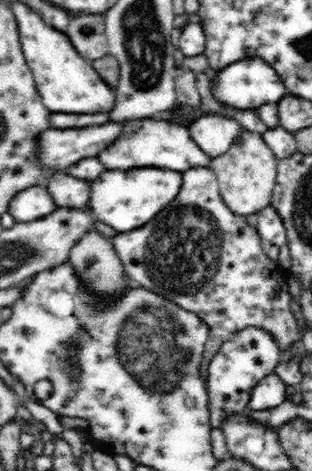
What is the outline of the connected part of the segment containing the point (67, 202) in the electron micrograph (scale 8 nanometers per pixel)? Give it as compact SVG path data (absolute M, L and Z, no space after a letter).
M56 172L48 180L46 186L58 208L88 209L91 183L72 177L65 172Z

